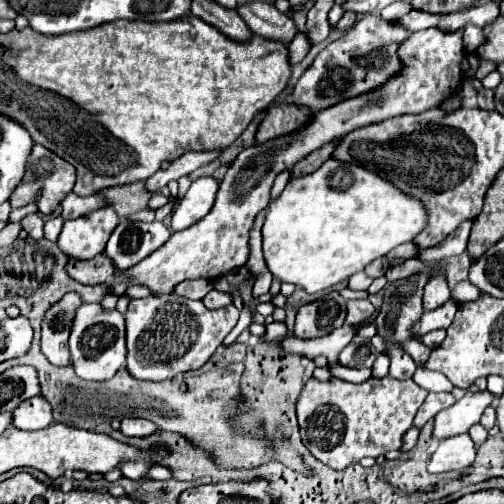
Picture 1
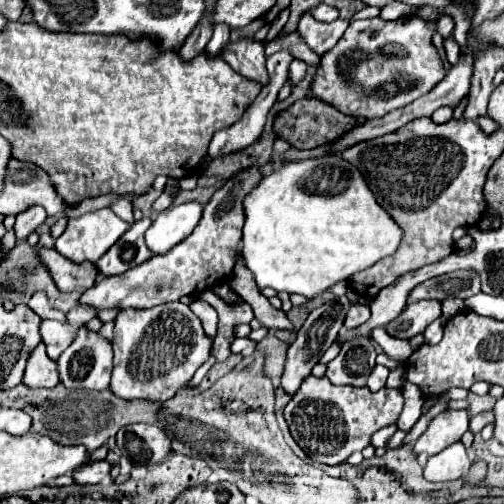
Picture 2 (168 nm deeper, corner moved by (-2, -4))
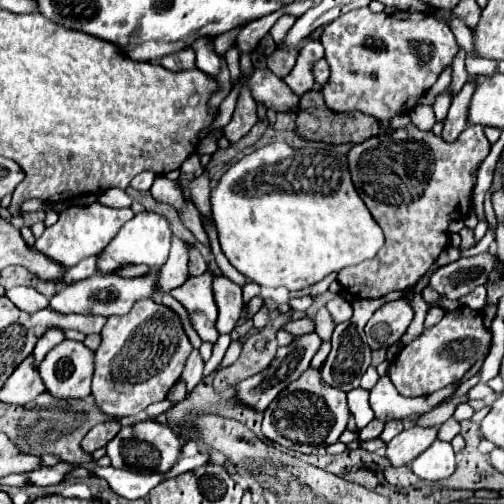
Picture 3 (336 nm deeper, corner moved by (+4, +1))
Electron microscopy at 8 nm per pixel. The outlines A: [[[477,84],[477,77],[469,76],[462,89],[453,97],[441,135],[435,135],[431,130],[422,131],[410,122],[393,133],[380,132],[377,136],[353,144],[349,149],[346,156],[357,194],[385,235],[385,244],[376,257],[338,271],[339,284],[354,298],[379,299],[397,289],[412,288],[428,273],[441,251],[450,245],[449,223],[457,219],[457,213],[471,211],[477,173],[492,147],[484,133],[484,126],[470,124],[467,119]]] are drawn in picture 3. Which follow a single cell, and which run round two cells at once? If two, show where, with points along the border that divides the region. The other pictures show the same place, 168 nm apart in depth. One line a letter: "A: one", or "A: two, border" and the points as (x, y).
A: two, border (469, 123), (455, 140), (448, 141), (439, 136)

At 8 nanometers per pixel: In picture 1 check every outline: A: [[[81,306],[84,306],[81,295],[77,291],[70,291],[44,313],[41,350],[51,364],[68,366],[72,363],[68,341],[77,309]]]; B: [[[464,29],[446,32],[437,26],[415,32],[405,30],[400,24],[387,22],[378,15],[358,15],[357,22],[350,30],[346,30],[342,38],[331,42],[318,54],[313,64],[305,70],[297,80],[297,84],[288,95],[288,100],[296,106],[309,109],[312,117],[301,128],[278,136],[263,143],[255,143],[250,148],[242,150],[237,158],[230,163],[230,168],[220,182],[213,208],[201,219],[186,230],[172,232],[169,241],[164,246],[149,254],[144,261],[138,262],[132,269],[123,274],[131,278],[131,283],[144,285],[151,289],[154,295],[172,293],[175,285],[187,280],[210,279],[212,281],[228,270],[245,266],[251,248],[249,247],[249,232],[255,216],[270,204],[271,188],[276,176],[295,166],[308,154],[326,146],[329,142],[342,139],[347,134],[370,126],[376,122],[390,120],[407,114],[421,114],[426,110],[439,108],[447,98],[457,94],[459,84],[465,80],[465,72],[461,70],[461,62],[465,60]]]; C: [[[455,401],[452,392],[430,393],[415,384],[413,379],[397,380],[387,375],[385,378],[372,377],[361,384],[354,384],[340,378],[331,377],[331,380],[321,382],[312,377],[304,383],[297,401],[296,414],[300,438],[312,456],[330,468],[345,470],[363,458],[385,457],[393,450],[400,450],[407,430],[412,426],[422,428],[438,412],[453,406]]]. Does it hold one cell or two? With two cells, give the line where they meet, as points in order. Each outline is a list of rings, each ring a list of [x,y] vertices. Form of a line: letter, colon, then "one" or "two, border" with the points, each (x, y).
A: one
B: two, border (410, 32), (397, 47), (397, 71), (373, 89), (347, 97), (312, 113)
C: two, border (430, 393), (416, 411), (413, 425)

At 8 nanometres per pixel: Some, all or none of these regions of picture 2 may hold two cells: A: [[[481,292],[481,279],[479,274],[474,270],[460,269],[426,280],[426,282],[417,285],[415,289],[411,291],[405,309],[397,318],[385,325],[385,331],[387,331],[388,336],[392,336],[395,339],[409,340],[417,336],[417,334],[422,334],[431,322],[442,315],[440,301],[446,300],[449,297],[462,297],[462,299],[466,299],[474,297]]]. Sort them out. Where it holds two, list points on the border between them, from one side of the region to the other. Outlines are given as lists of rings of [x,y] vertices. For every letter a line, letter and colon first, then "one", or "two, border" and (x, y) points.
A: two, border (439, 301), (425, 298), (408, 303)

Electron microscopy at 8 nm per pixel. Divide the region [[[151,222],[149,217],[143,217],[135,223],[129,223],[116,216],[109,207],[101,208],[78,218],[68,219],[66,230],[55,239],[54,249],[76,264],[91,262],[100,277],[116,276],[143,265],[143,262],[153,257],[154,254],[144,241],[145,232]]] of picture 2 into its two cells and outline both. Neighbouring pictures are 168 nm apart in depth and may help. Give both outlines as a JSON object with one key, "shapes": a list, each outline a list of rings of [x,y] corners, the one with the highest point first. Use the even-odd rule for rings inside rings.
{"shapes":[[[[109,207],[101,208],[100,210],[83,214],[78,218],[68,219],[66,230],[63,231],[59,238],[55,239],[54,249],[61,256],[76,264],[81,264],[82,262],[95,264],[99,258],[102,258],[103,254],[115,245],[119,238],[123,237],[123,234],[126,234],[127,230],[131,229],[131,226],[132,223],[116,216]]],[[[143,217],[132,223],[131,229],[95,262],[96,273],[100,277],[116,276],[143,265],[143,262],[152,258],[154,254],[149,251],[144,241],[145,232],[151,222],[149,217]]]]}

